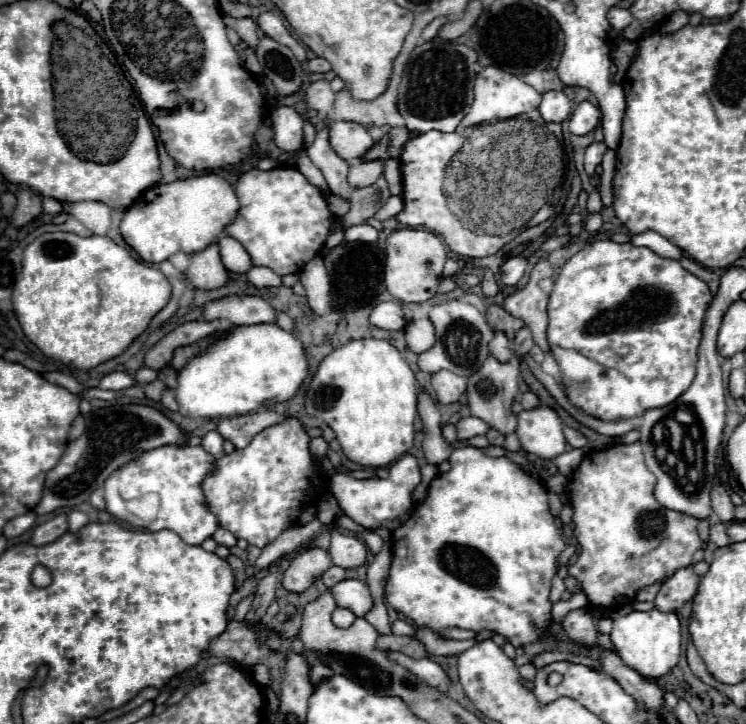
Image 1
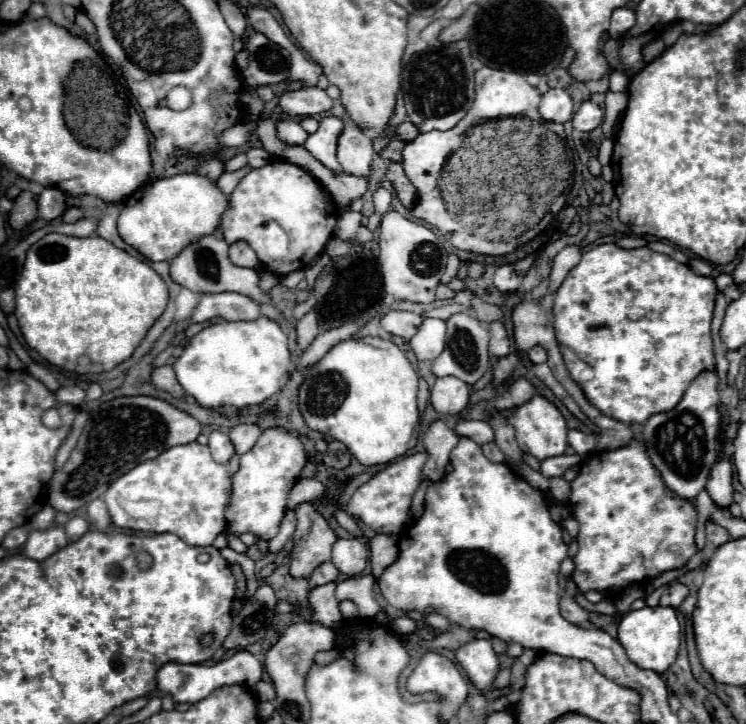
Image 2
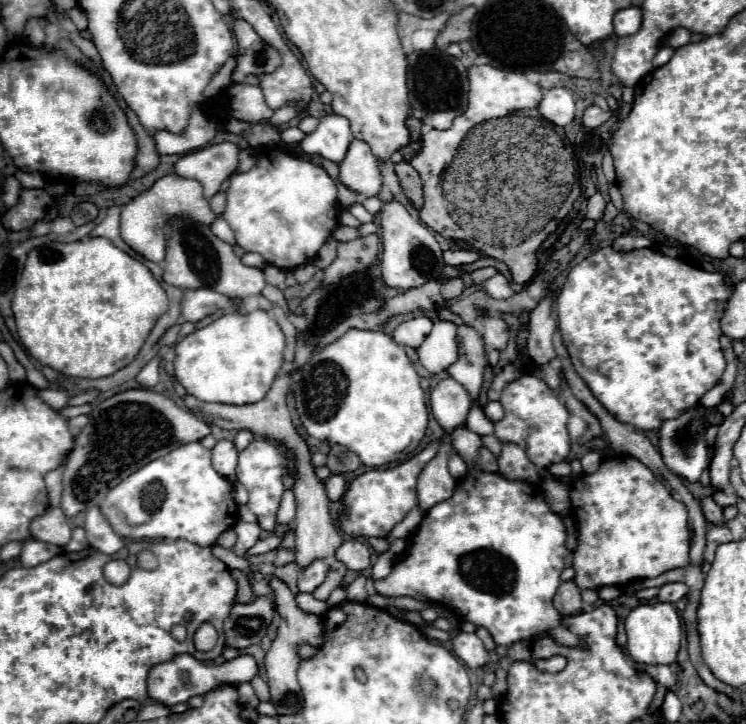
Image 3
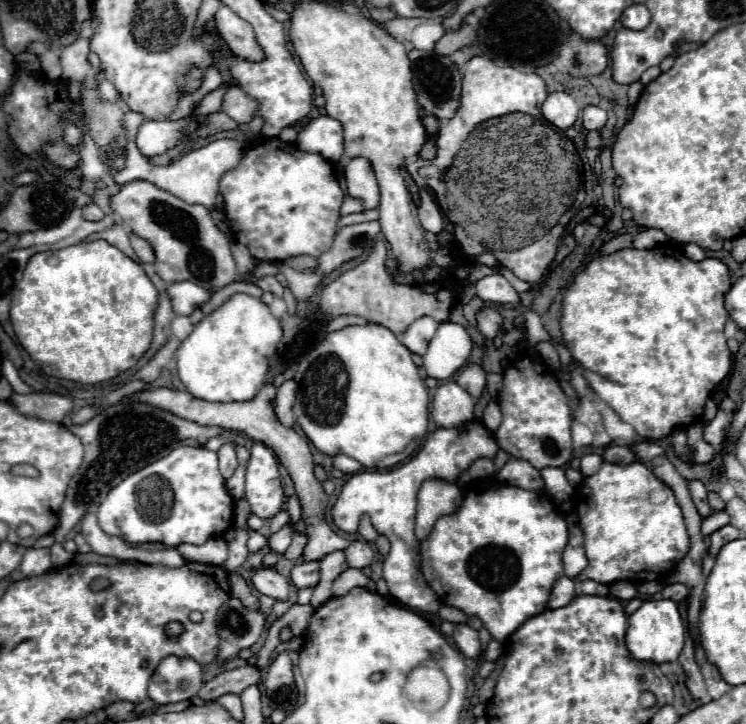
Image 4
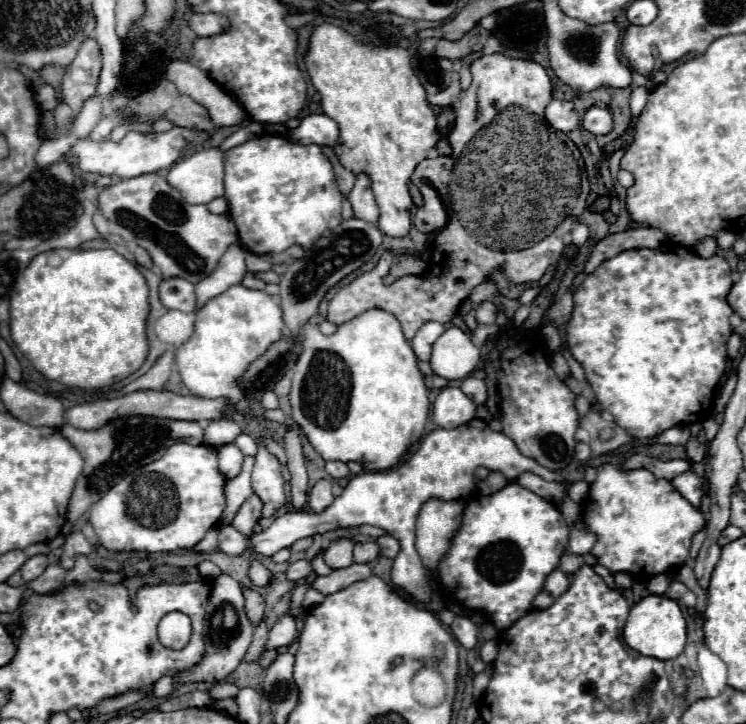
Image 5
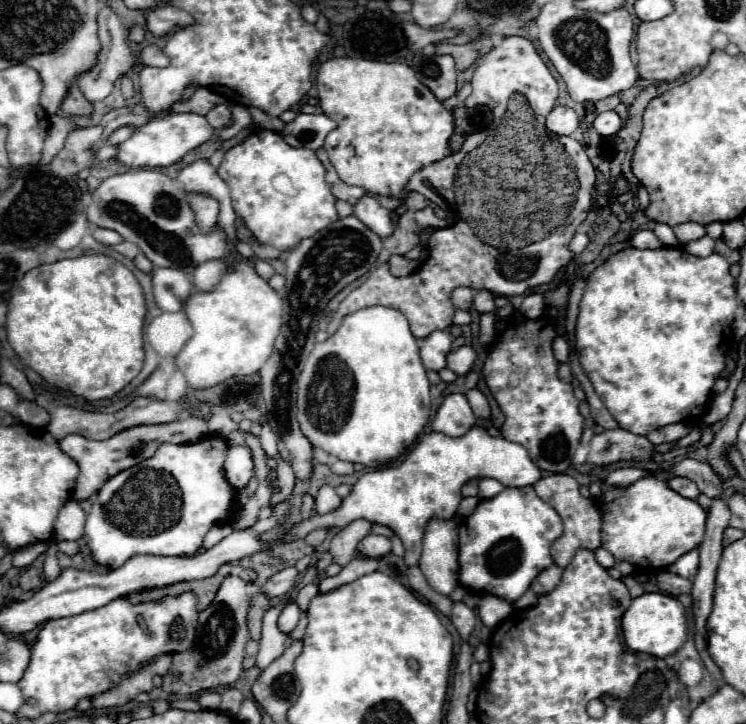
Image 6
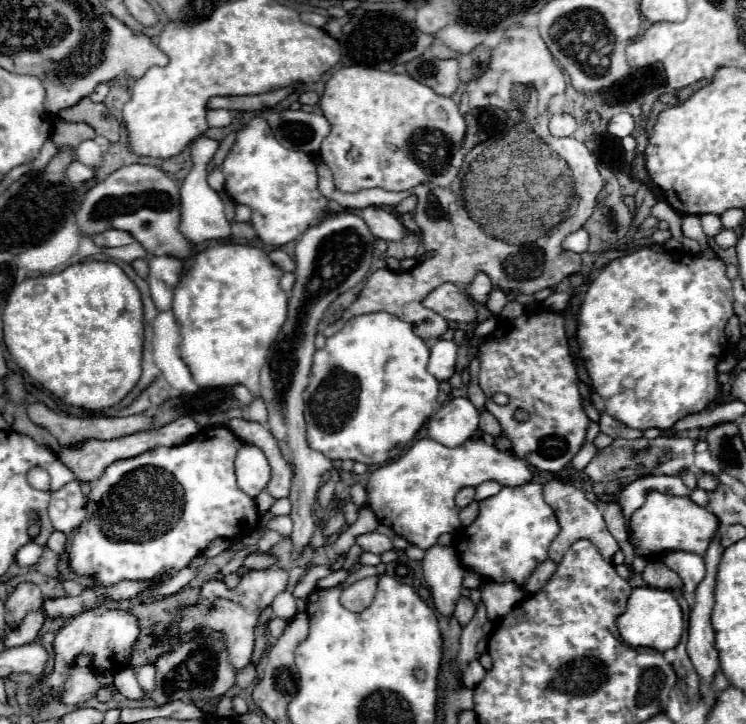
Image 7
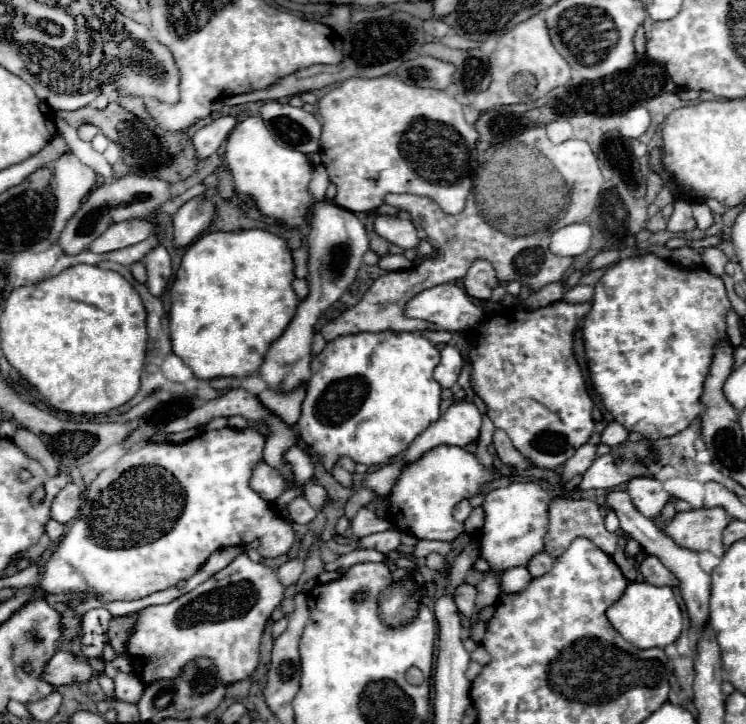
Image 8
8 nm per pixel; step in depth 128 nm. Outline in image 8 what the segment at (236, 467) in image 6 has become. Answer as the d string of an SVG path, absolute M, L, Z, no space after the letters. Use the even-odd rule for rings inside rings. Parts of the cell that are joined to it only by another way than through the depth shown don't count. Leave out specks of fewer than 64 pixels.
M260 462L254 470L254 476L250 480L250 486L266 500L266 502L274 502L286 488L288 488L288 482L282 478L282 474L268 466L266 462Z

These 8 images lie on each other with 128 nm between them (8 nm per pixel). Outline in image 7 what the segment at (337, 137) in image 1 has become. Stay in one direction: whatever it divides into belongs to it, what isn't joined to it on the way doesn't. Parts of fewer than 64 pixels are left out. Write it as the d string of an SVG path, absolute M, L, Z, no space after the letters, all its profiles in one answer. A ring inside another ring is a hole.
M370 206L370 208L364 208L360 212L360 216L364 218L364 222L368 224L370 232L380 238L380 240L386 240L386 242L400 242L406 238L406 228L404 224L398 220L398 216L394 216L392 212L384 210L384 208L376 208L376 206Z

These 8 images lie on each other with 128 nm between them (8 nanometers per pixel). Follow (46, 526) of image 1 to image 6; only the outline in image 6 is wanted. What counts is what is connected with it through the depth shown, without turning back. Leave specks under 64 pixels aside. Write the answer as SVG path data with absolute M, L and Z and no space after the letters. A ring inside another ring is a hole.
M26 568L18 580L20 584L20 590L22 592L36 592L42 588L42 578L40 578L40 572L34 570L34 568Z

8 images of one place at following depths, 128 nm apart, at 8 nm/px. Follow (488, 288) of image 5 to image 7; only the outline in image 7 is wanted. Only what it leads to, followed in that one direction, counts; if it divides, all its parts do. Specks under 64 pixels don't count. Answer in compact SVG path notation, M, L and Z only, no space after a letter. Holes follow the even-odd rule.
M442 284L436 290L432 290L422 304L448 322L460 322L460 324L472 324L476 322L476 308L470 302L470 296L458 288L456 284Z

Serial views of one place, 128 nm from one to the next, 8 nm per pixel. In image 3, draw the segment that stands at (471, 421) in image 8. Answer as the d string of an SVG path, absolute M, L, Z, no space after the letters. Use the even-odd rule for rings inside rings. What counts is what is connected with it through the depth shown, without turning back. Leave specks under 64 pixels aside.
M444 378L430 392L430 406L436 422L448 434L452 434L456 428L462 428L466 424L472 398L462 384L454 382L454 378Z

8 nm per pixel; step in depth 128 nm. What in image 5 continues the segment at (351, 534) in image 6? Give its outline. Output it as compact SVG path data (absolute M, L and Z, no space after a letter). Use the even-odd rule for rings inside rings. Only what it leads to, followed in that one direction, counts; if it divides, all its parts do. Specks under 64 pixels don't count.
M338 538L324 550L324 562L330 568L346 568L354 562L352 560L352 548L354 548L352 538Z

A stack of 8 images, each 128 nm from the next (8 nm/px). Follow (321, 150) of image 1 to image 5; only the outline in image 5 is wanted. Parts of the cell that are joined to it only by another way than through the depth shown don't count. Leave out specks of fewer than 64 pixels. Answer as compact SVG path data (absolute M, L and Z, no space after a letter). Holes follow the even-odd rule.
M308 114L300 120L300 124L288 132L292 142L302 144L318 144L332 146L338 140L338 124L326 114Z

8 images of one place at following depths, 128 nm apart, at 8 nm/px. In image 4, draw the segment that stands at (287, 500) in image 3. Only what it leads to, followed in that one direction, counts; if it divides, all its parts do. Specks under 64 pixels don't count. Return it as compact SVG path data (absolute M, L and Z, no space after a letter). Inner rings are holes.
M280 510L274 518L272 518L272 526L270 526L270 536L280 532L284 526L290 526L290 516L286 510Z

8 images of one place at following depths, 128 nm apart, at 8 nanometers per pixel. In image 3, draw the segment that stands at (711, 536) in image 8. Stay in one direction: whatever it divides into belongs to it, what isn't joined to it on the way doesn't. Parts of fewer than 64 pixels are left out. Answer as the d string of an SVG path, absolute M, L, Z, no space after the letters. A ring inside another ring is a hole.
M614 456L602 462L594 474L578 476L570 490L572 508L578 520L578 546L574 550L574 582L580 588L628 586L630 582L656 578L672 568L688 564L690 534L686 506L672 498L672 494L658 482L648 466L632 456Z

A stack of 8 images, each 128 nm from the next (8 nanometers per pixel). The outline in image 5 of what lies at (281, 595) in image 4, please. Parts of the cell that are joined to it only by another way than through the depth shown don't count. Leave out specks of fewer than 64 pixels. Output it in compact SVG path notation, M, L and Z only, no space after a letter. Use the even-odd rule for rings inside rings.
M252 494L244 504L242 508L238 510L238 514L234 516L232 520L232 526L242 532L242 534L252 534L254 532L254 526L258 524L258 520L262 518L262 500ZM256 560L250 564L248 576L250 576L250 580L252 580L256 586L264 586L264 584L270 582L270 570L266 570L266 568L264 568L260 562L256 562Z

